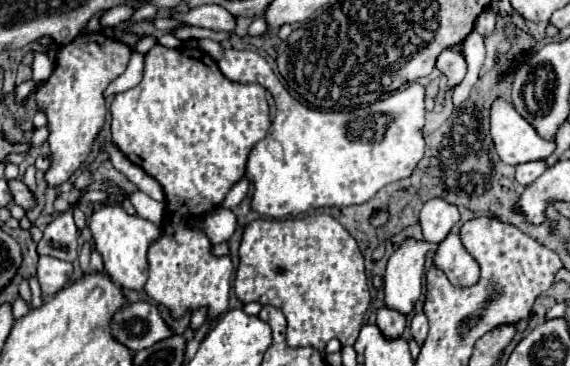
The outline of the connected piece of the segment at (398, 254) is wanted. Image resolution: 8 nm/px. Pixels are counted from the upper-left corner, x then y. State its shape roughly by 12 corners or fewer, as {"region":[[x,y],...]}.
{"region":[[408,238],[390,256],[384,306],[408,316],[422,294],[424,254]]}

